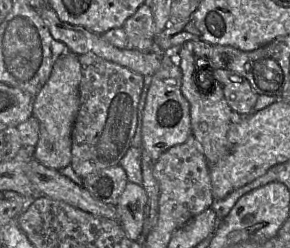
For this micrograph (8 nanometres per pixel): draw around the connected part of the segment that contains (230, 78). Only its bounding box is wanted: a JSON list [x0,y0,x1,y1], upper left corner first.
[193,56,258,116]

